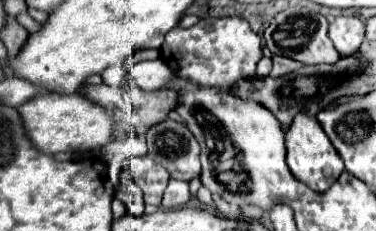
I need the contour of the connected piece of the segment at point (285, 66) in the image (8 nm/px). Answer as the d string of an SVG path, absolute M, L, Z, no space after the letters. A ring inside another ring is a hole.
M273 55L273 69L271 69L271 77L277 79L277 77L283 77L283 75L289 75L293 71L297 71L301 67L301 63L289 59L289 57L281 57L281 55Z

